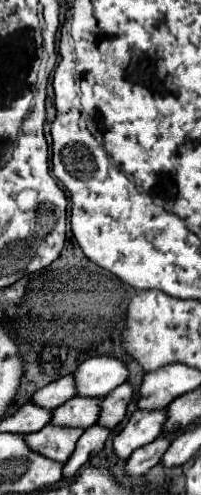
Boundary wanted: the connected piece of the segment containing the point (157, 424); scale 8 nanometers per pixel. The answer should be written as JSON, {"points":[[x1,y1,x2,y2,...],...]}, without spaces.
{"points":[[165,409,159,411,135,411,129,423,113,437,113,451,119,459,127,459,135,449,145,447,147,443,155,441,165,423]]}

